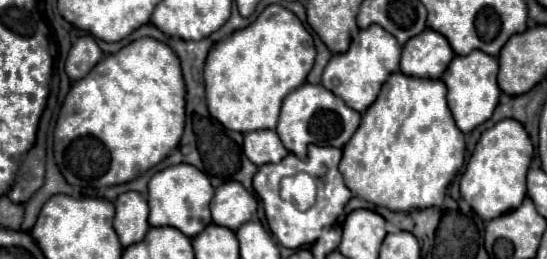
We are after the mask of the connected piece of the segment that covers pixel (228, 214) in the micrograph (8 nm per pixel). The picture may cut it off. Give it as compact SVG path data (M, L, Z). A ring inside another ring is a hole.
M224 183L224 187L216 189L216 195L210 203L212 221L232 231L250 221L256 215L256 209L256 197L248 193L242 183Z

